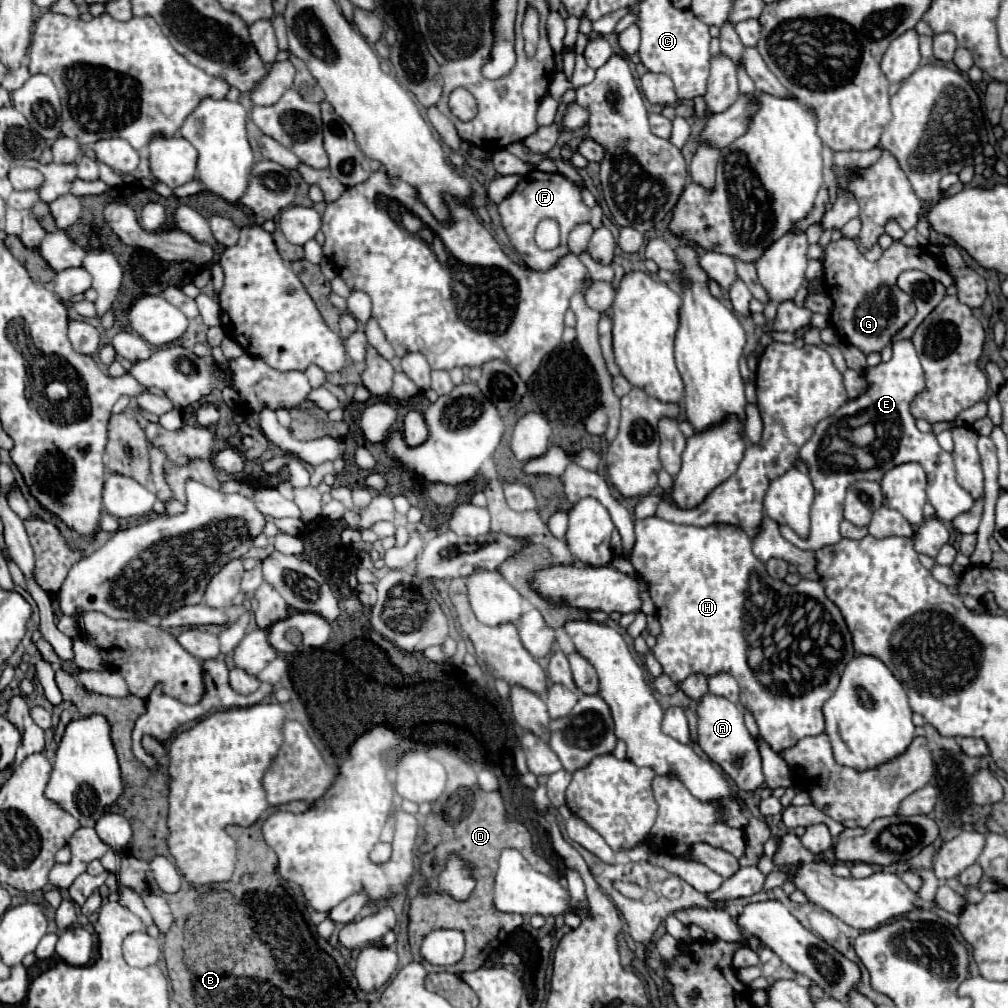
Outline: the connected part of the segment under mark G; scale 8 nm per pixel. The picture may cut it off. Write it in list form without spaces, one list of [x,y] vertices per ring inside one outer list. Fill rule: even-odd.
[[[840,238],[838,242],[830,242],[826,248],[826,260],[824,260],[824,288],[826,294],[832,298],[832,326],[840,340],[854,344],[864,354],[880,352],[886,344],[890,344],[890,338],[908,322],[912,320],[916,306],[908,294],[898,290],[896,278],[904,270],[922,270],[930,276],[936,276],[936,280],[944,282],[946,286],[952,284],[948,272],[942,264],[938,264],[930,254],[926,254],[924,248],[910,248],[902,242],[894,242],[888,250],[884,250],[882,258],[876,262],[868,262],[854,240]]]

